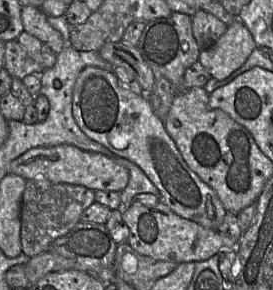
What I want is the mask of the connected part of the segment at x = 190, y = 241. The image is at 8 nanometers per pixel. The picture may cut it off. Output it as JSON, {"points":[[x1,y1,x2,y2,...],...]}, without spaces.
{"points":[[162,200,152,206,134,204,122,212,123,221,129,228,127,243,138,253,156,260,173,261,177,264,199,262,209,259,220,251,235,249,238,242,217,230,207,229,200,224,174,213]]}

